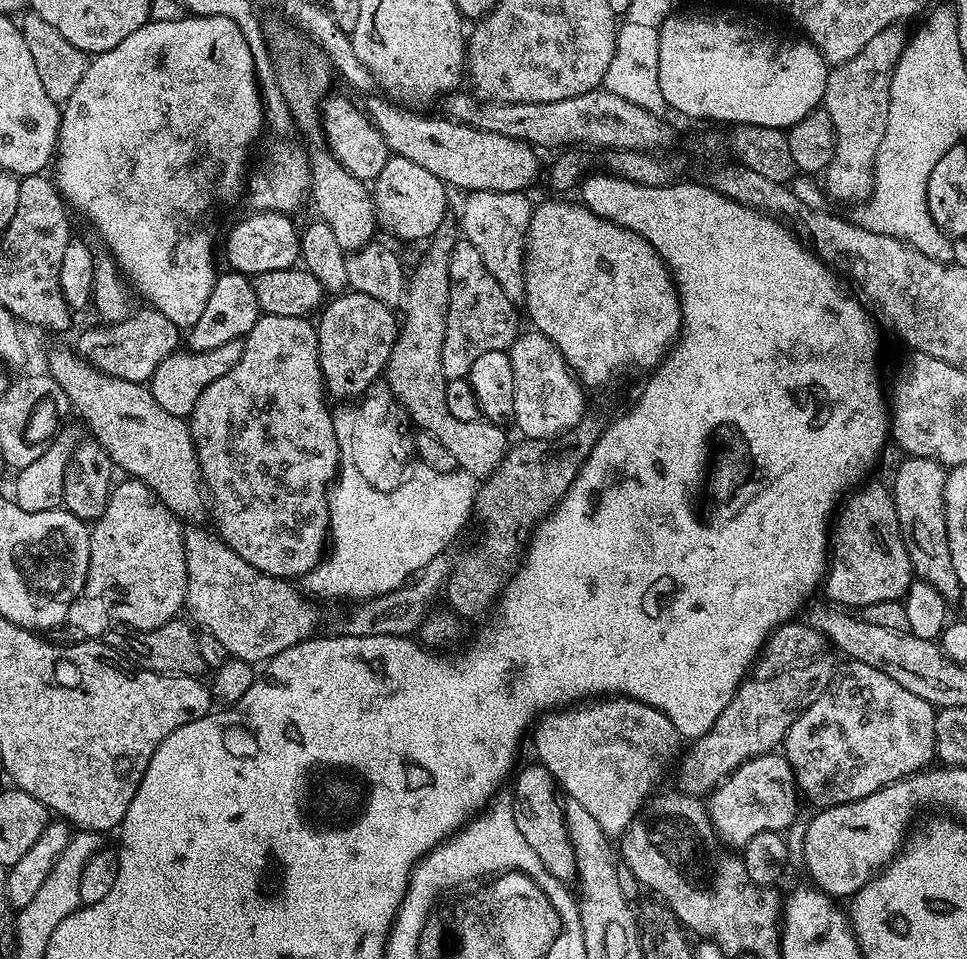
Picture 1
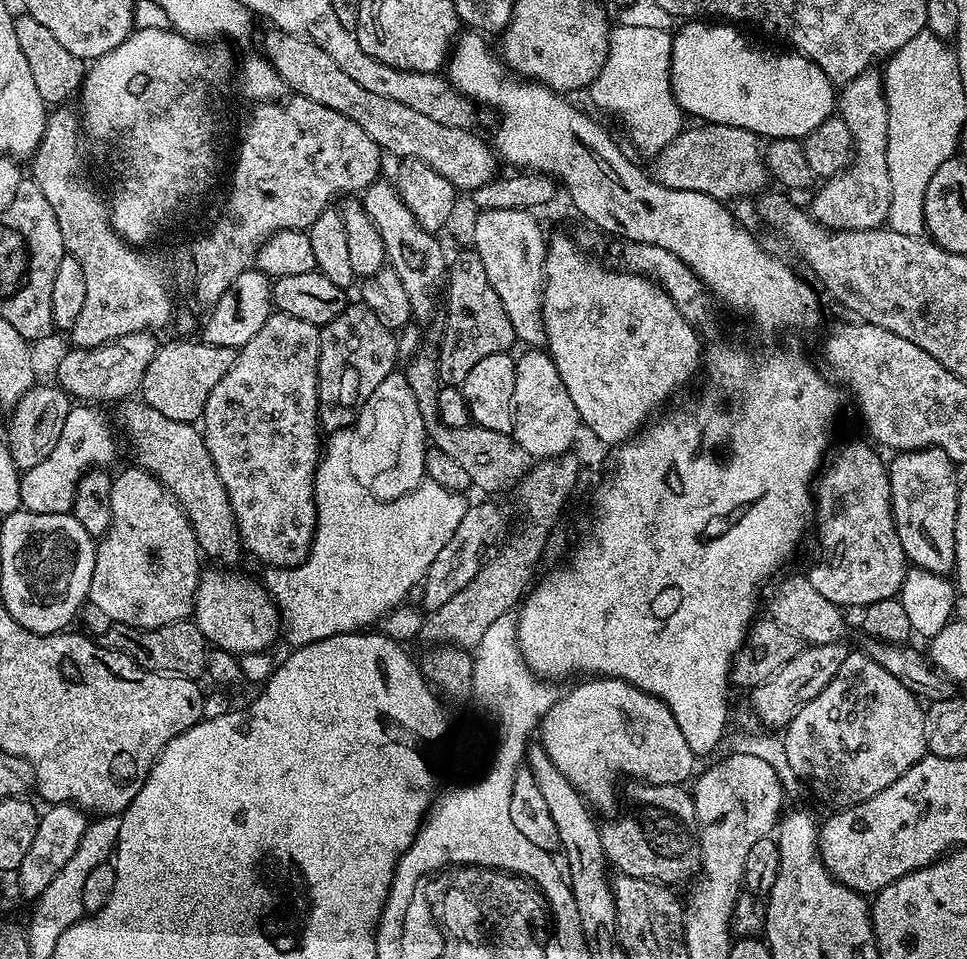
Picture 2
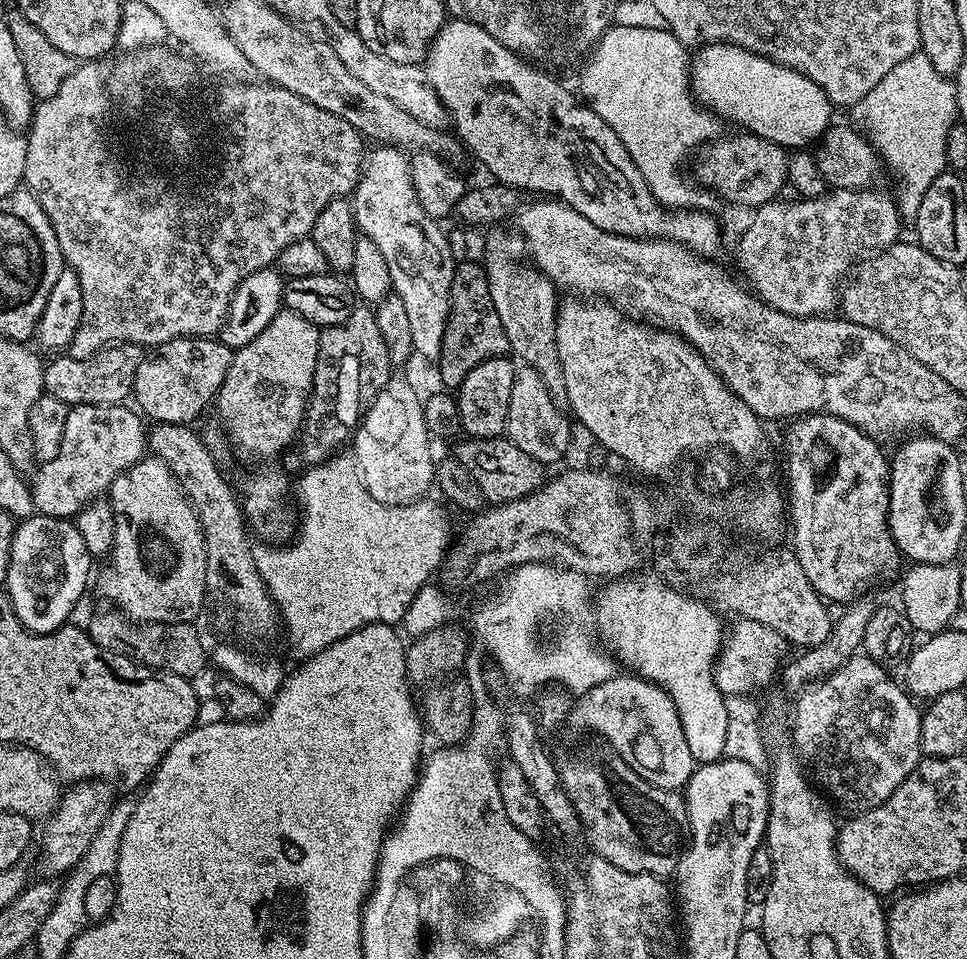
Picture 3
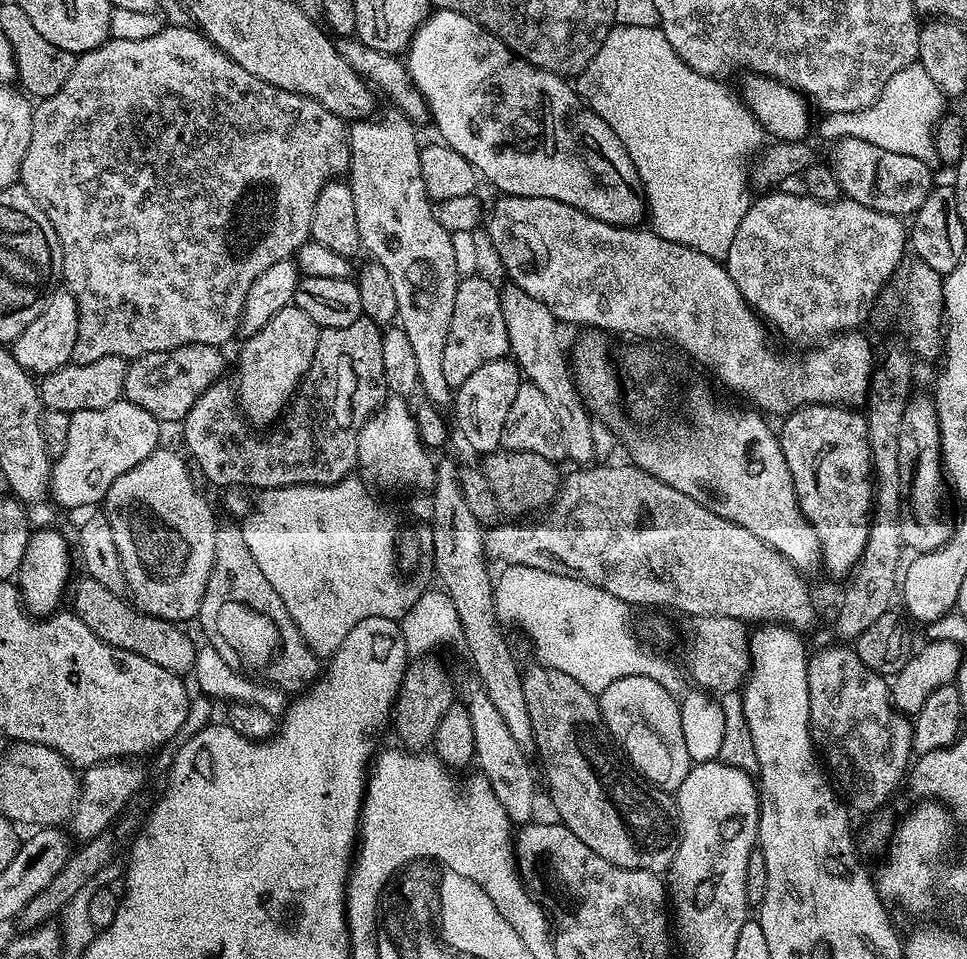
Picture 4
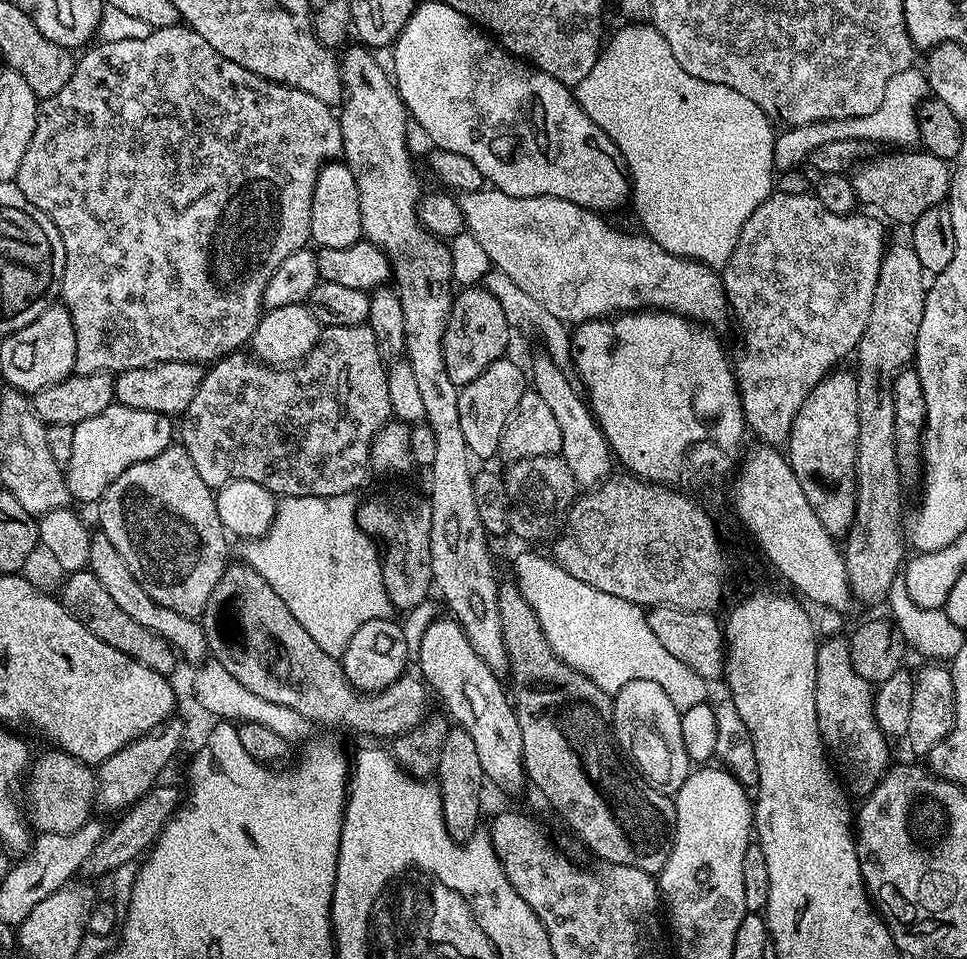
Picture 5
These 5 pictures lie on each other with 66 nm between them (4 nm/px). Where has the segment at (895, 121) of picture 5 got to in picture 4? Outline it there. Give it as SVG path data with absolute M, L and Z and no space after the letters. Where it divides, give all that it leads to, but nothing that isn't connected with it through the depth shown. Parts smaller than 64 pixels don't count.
M919 62L906 66L886 82L882 94L870 106L857 112L829 112L820 124L820 136L827 142L844 138L862 138L890 150L894 154L908 154L910 158L936 160L934 130L941 116L945 115L946 95L934 84L933 79Z

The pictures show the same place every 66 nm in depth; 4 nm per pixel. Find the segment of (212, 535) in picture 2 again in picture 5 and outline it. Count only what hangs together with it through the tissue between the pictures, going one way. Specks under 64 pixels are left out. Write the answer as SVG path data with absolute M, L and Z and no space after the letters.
M246 562L229 563L225 567L222 578L218 578L218 586L214 586L214 594L210 594L210 602L204 607L202 617L206 642L209 653L246 686L258 694L258 698L266 698L266 702L278 702L278 706L290 706L309 725L325 724L328 728L341 728L344 732L357 732L360 736L388 736L395 738L405 736L410 730L414 730L419 724L429 719L428 696L430 689L419 675L405 674L399 676L390 686L386 686L380 692L362 692L355 688L346 678L344 665L335 656L331 656L314 639L310 638L306 630L302 628L294 614L290 614L290 606L282 602L282 598Z

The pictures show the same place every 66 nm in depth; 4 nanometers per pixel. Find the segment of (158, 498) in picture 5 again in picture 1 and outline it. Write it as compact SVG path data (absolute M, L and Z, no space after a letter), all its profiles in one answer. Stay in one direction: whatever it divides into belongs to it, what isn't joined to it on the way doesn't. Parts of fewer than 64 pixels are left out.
M124 478L124 481L117 483L112 489L108 505L103 514L91 525L88 533L90 538L90 562L88 563L88 573L86 574L86 582L84 583L83 595L89 596L91 603L98 606L102 610L106 610L111 621L122 625L140 630L156 629L160 625L164 625L168 620L173 620L181 615L182 609L185 607L184 595L186 594L186 554L184 553L184 528L181 521L176 515L163 504L159 503L156 493L152 492L145 486L141 480L133 480Z

